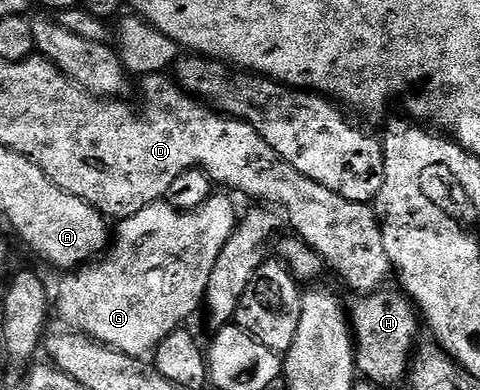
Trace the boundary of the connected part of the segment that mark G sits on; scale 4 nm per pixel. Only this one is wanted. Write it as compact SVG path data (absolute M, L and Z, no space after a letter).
M214 194L209 201L198 208L190 208L182 210L174 208L172 203L158 202L143 206L143 210L139 210L139 214L131 214L126 220L120 221L115 228L115 235L111 240L111 247L107 254L102 255L96 262L90 262L76 270L70 271L61 280L61 293L56 293L55 308L61 311L61 316L66 320L66 325L72 326L76 331L84 332L85 335L97 340L100 344L104 344L107 348L115 348L120 352L125 352L128 356L138 358L144 357L146 354L152 353L157 345L163 342L163 338L170 336L172 332L178 331L182 327L181 324L196 308L202 307L205 291L207 290L207 282L211 282L211 272L215 270L215 264L219 262L219 254L223 254L223 246L227 246L227 238L231 238L231 234L236 230L239 223L239 211L233 205L233 200L229 196L221 196Z

